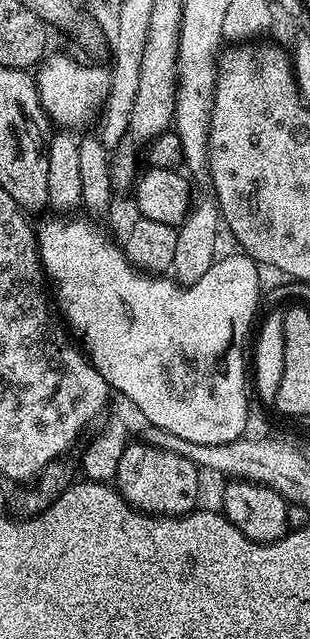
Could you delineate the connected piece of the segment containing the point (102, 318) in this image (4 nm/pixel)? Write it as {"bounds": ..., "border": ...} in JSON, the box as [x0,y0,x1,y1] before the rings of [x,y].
{"bounds":[37,216,261,444],"border":[[[51,216],[43,227],[37,230],[37,249],[39,261],[43,273],[49,279],[50,289],[53,291],[53,298],[59,301],[59,310],[63,313],[62,321],[69,327],[70,333],[79,337],[78,345],[82,353],[89,356],[92,366],[101,372],[101,376],[107,381],[108,387],[115,394],[124,394],[140,408],[140,415],[144,423],[156,426],[173,436],[181,436],[181,440],[189,440],[193,444],[229,444],[233,440],[244,437],[247,430],[247,388],[249,392],[249,370],[243,367],[243,345],[247,342],[247,333],[251,330],[251,321],[255,318],[255,309],[261,306],[261,287],[259,288],[260,267],[255,259],[248,258],[242,252],[231,254],[228,258],[220,257],[197,280],[192,286],[181,286],[171,276],[160,276],[155,272],[144,272],[138,266],[134,266],[124,253],[122,245],[114,242],[105,231],[99,226],[94,226],[86,217],[71,218],[66,222],[66,217]]]}

